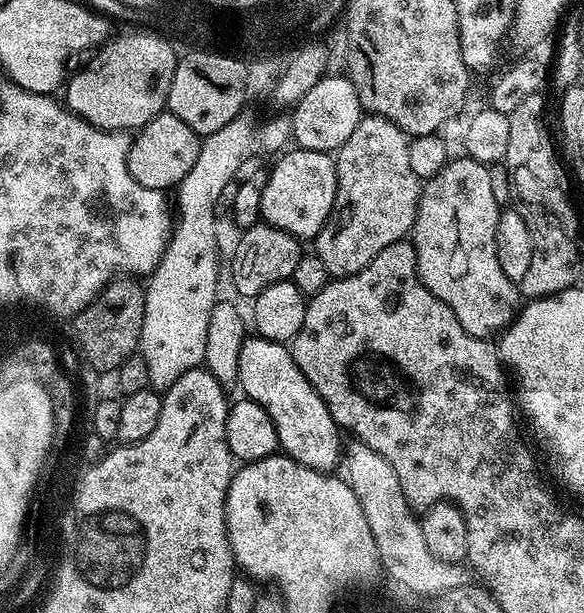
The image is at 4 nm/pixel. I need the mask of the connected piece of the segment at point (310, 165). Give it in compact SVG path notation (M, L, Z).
M294 150L288 155L280 154L271 176L266 176L259 214L262 222L268 223L270 227L281 229L300 241L311 241L321 233L335 207L335 160L326 151Z

